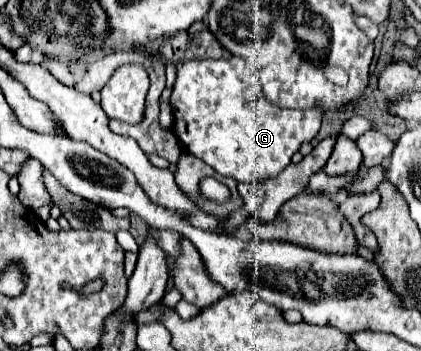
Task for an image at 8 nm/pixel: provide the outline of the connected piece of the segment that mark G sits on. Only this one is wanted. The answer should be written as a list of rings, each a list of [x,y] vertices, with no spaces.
[[[237,56],[229,60],[191,60],[181,64],[177,68],[177,80],[171,92],[171,110],[173,132],[177,134],[183,150],[201,158],[219,174],[231,176],[239,182],[261,182],[267,178],[277,178],[277,174],[291,162],[291,156],[299,150],[301,142],[315,138],[321,126],[319,108],[293,110],[267,102],[259,86],[257,68]]]

